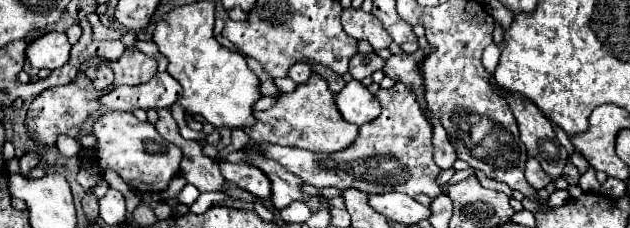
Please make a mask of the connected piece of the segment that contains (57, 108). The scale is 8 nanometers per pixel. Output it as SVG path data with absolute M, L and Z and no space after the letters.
M87 61L79 69L79 73L75 77L75 83L67 83L67 85L61 85L61 87L45 89L29 105L29 111L27 111L27 129L29 129L29 133L31 133L31 137L35 139L37 145L55 145L55 139L57 139L59 133L65 133L69 137L77 137L81 125L85 123L85 119L99 109L99 95L103 95L105 91L97 91L93 87L91 79L85 75L85 69L91 63L93 61Z

